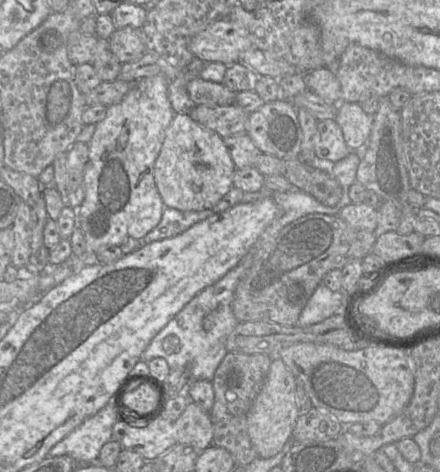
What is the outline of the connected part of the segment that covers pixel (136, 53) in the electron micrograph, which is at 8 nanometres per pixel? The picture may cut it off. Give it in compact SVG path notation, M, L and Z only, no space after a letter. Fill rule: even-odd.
M131 26L115 29L107 40L107 47L121 64L136 61L147 51L142 29Z

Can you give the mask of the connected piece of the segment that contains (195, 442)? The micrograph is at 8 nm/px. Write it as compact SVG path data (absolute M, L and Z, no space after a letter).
M189 401L181 416L174 422L176 443L183 443L202 452L213 444L213 425L209 412Z

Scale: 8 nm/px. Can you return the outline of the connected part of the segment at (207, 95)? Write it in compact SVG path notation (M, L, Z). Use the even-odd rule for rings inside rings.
M199 75L192 78L186 88L193 105L232 105L238 93L229 89L223 83L203 80Z

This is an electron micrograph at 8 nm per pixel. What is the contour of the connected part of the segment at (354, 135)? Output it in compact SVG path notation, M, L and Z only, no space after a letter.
M340 102L335 120L340 126L345 143L351 150L362 150L368 140L374 115L366 114L359 103Z

